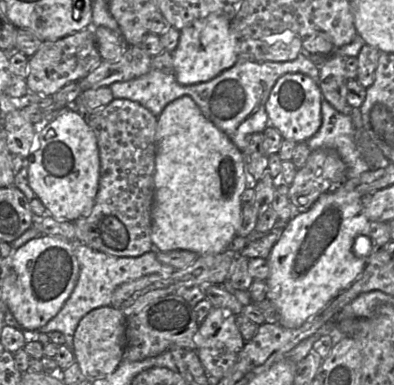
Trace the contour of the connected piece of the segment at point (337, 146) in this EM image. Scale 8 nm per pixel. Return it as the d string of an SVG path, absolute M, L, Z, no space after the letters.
M323 99L321 106L322 124L319 131L307 141L311 151L320 148L335 150L347 167L346 179L360 176L370 170L357 143L357 130L350 115L344 115Z

